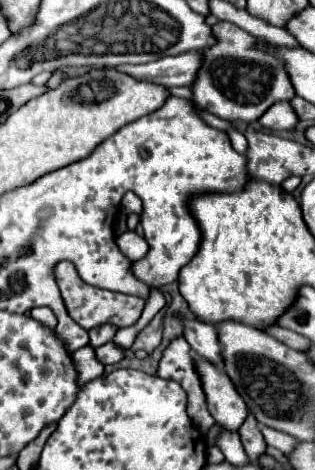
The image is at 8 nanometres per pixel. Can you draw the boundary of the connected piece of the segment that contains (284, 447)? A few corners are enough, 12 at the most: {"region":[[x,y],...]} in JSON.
{"region":[[263,427],[267,445],[290,453],[296,445],[294,437]]}

